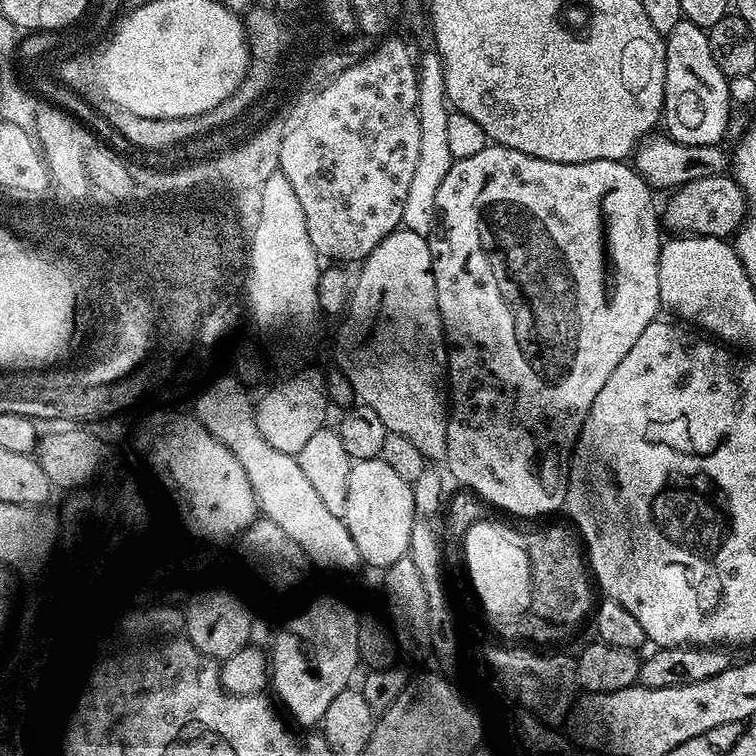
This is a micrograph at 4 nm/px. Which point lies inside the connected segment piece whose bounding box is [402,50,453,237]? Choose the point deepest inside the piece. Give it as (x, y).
(434, 159)

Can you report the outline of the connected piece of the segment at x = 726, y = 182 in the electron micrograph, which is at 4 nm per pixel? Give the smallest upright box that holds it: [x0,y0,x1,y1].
[662,175,748,238]

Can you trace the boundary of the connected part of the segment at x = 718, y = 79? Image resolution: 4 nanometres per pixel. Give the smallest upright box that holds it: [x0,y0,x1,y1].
[662,18,734,146]

